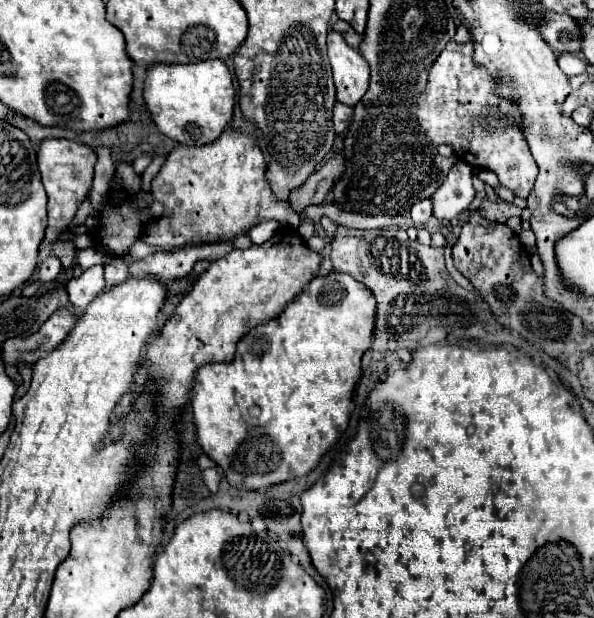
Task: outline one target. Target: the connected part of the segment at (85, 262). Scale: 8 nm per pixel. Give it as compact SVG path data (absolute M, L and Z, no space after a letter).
M87 249L77 251L77 253L75 253L75 259L77 259L77 265L79 265L81 269L89 269L89 267L93 267L93 265L105 265L105 263L111 261L111 257L101 257L99 253L95 253L95 257L91 257L91 255L87 255Z

